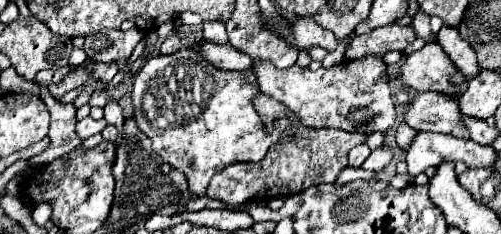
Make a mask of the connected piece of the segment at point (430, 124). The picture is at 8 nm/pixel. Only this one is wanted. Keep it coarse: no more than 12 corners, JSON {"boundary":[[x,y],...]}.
{"boundary":[[416,91],[404,121],[416,131],[470,139],[458,103]]}

